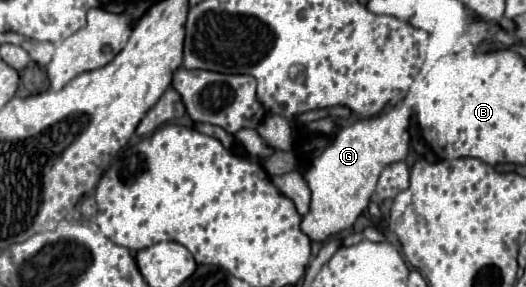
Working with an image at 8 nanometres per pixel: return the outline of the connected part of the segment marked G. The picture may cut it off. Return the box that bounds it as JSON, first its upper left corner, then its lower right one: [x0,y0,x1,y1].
[300,96,416,242]

